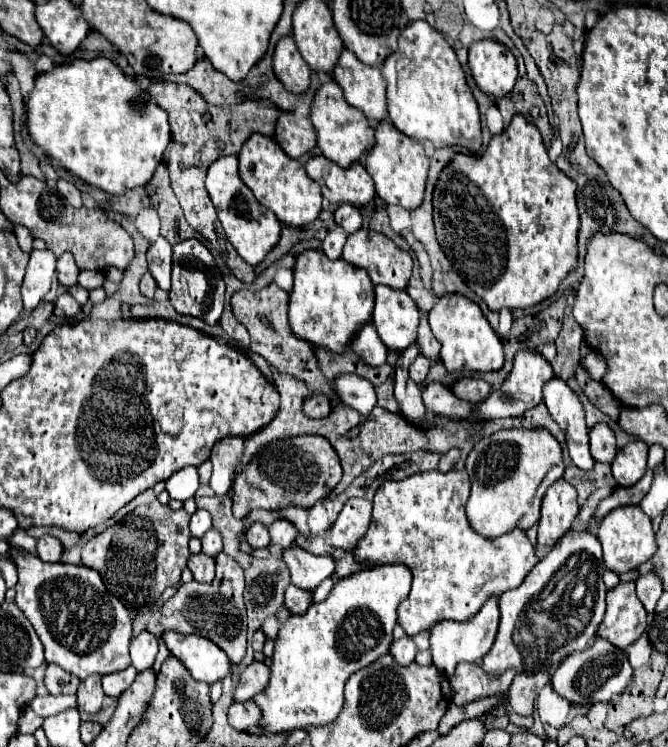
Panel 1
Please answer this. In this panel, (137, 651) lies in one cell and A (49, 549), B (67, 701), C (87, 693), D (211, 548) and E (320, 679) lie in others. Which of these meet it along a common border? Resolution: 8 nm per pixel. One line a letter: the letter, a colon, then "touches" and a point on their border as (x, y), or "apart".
A: apart
B: apart
C: apart
D: apart
E: apart

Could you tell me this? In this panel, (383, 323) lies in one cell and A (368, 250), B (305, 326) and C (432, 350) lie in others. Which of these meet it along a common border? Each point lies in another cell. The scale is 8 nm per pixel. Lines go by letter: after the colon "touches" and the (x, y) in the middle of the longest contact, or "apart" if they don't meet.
A: touches (390, 286)
B: touches (374, 303)
C: touches (416, 329)

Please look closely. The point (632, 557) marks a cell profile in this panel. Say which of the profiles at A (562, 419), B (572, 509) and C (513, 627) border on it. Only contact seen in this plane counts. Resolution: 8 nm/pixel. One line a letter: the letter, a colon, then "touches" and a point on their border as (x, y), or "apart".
A: apart
B: apart
C: touches (601, 548)

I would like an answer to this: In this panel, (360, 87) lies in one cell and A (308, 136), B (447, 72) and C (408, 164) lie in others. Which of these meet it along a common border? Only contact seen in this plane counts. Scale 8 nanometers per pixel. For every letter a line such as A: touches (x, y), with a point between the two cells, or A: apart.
A: apart
B: touches (386, 91)
C: touches (380, 122)

